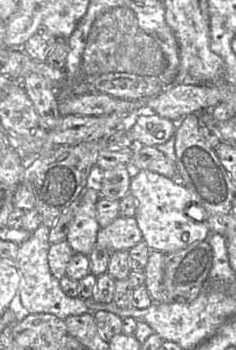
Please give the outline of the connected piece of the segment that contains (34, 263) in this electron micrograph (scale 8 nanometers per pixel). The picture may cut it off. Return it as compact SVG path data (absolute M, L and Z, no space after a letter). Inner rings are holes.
M41 224L31 233L29 239L19 246L19 253L16 260L16 267L20 275L18 305L21 311L28 314L48 313L65 320L69 316L82 315L89 312L88 301L80 296L77 298L68 297L50 271L48 253L50 228Z

